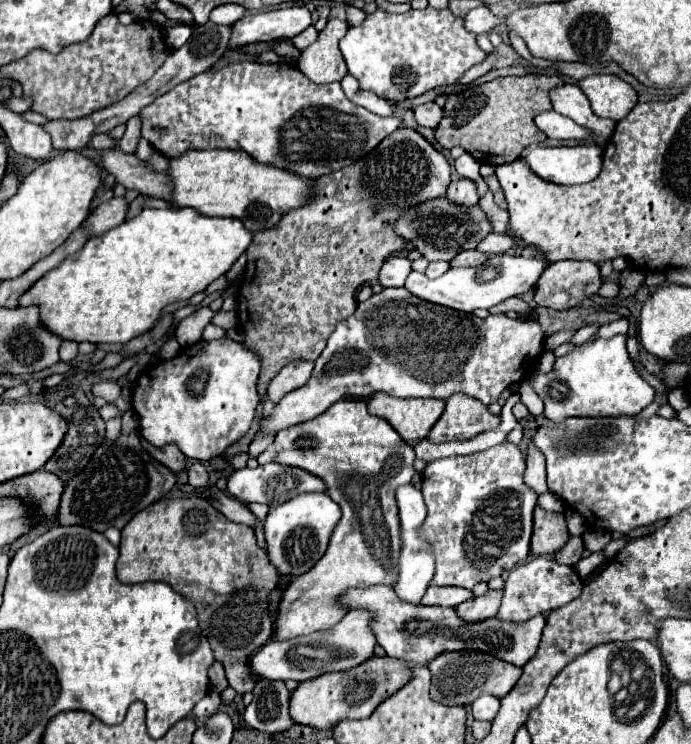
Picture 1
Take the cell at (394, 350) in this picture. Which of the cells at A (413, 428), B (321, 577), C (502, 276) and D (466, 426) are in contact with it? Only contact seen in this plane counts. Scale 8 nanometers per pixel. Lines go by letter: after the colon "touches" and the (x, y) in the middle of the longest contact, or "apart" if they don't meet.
A: touches (405, 397)
B: touches (321, 413)
C: touches (436, 303)
D: touches (467, 395)

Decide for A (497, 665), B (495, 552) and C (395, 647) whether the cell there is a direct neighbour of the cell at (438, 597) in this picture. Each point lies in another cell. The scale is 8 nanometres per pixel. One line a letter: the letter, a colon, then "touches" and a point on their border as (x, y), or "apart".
A: apart
B: touches (452, 585)
C: touches (437, 605)

